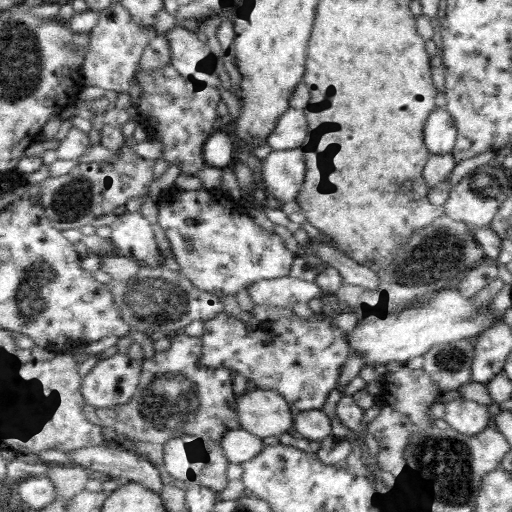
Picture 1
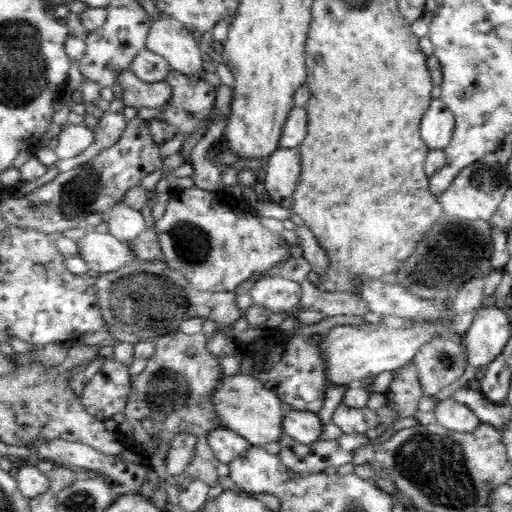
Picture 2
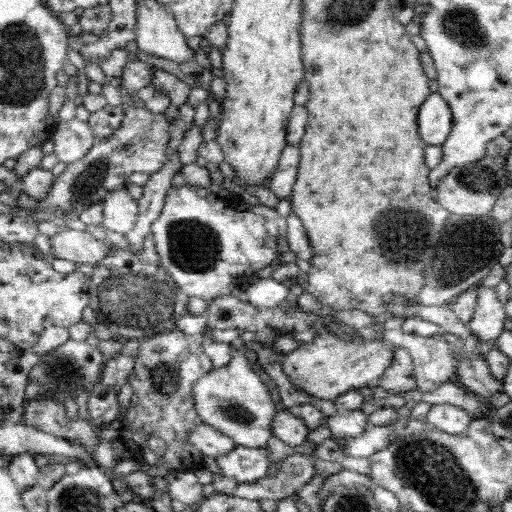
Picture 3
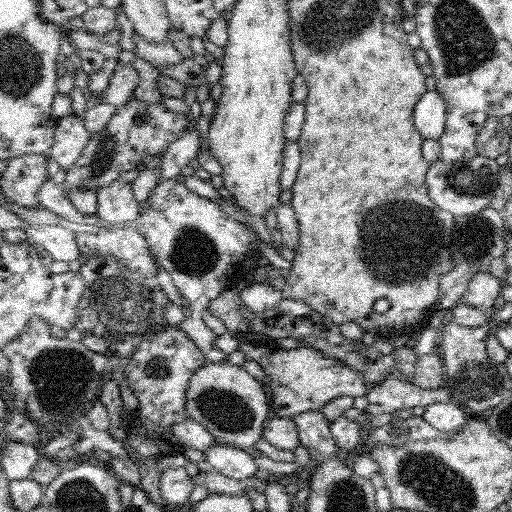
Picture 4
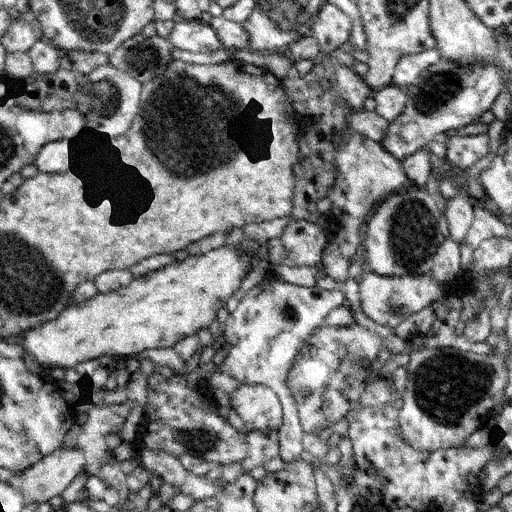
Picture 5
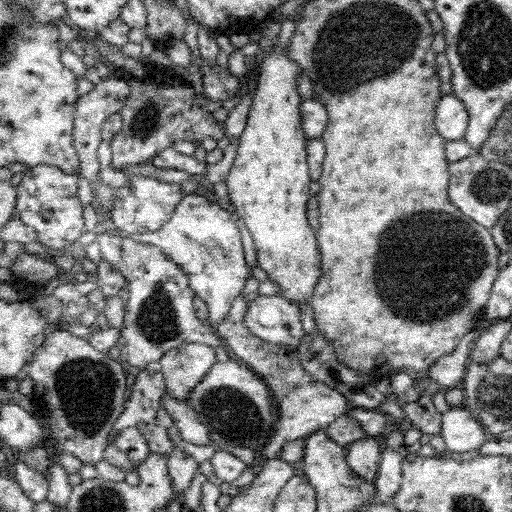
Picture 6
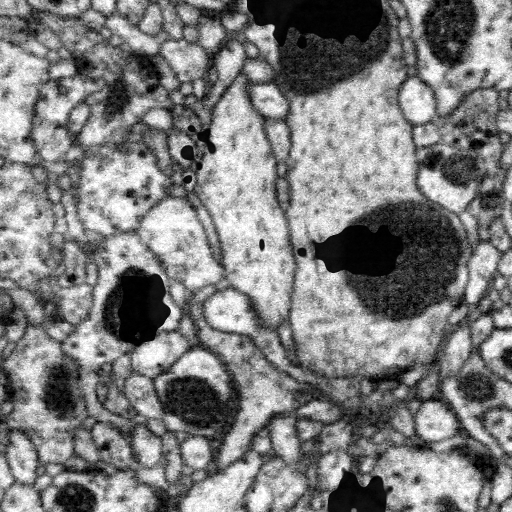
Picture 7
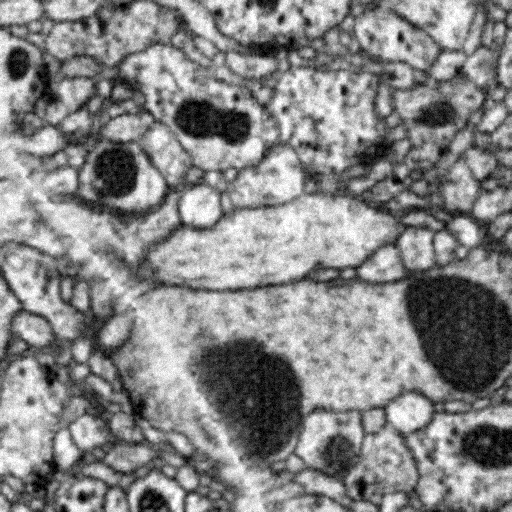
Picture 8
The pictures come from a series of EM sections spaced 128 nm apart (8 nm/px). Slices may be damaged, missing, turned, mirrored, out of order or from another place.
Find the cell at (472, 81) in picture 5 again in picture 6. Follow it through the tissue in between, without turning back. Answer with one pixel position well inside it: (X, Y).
(342, 494)

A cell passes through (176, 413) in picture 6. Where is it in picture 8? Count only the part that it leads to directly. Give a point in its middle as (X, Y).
(125, 130)

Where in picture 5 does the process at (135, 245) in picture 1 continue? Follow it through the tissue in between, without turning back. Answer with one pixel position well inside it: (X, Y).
(258, 406)

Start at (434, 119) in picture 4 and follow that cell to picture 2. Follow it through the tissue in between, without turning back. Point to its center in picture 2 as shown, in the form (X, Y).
(439, 125)

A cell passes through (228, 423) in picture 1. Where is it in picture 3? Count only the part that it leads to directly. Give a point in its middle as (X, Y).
(163, 405)

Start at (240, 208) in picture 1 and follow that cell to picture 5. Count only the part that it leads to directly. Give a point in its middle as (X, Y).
(264, 335)

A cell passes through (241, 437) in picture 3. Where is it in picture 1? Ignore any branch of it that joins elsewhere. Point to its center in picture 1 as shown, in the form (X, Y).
(264, 412)

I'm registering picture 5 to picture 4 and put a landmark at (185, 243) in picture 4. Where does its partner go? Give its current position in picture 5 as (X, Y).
(272, 327)

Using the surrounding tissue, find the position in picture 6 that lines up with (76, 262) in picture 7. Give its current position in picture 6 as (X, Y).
(103, 269)

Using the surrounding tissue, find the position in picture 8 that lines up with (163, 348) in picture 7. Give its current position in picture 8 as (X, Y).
(163, 157)

